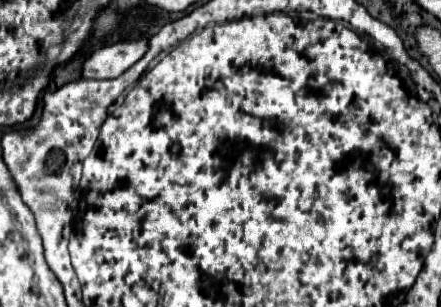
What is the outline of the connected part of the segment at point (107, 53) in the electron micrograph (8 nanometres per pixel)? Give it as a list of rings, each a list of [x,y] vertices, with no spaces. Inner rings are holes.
[[[147,40],[139,42],[117,42],[113,46],[105,46],[95,50],[81,68],[81,78],[89,80],[105,80],[117,78],[131,64],[135,64],[147,50]]]

